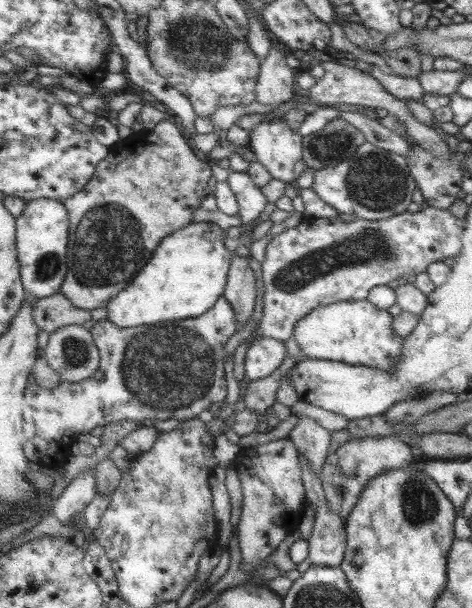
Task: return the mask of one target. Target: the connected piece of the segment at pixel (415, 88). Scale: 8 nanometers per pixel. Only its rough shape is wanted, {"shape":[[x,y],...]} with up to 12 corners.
{"shape":[[373,63],[365,68],[385,92],[401,100],[422,102],[419,76],[405,78],[383,73]]}

